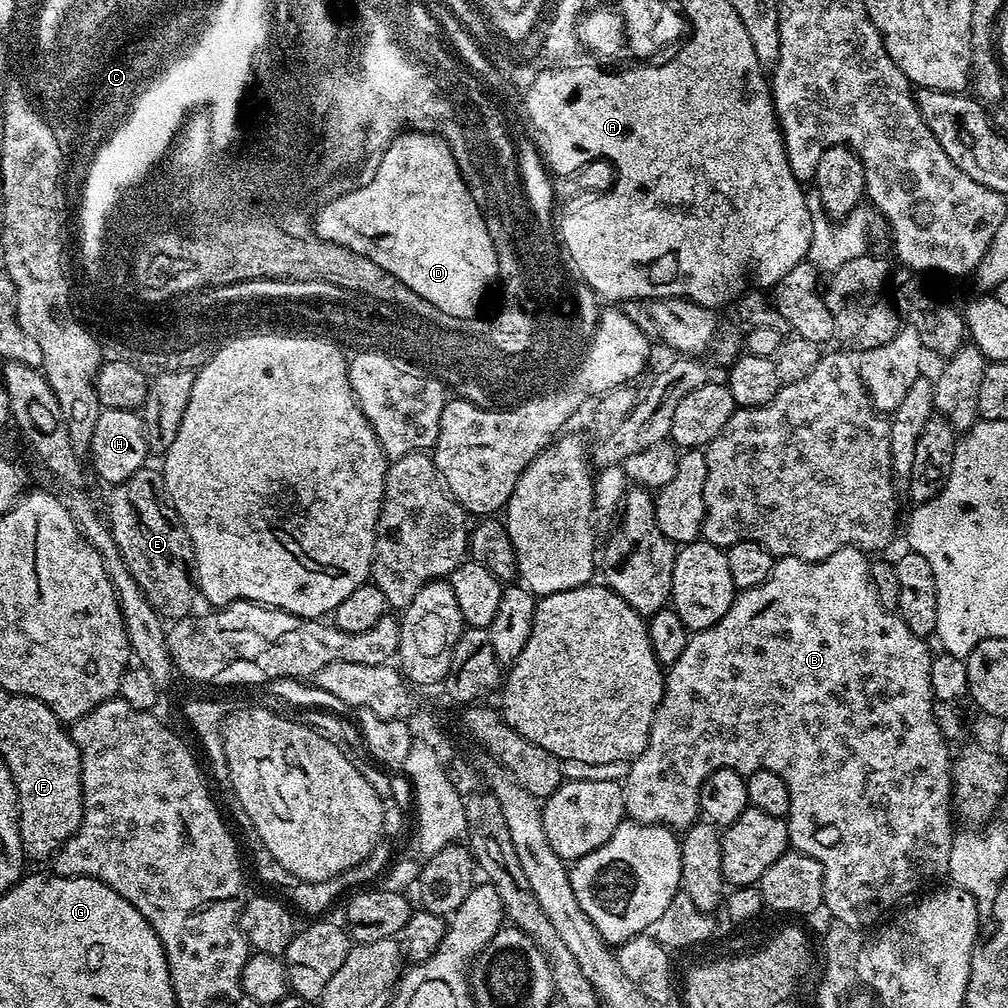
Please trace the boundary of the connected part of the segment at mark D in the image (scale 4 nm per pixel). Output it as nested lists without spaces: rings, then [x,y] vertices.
[[[402,131],[393,141],[386,154],[382,154],[381,166],[374,175],[373,181],[368,185],[359,185],[354,187],[353,192],[348,192],[345,196],[340,196],[337,200],[332,200],[329,204],[320,204],[315,216],[315,225],[317,233],[323,240],[329,240],[332,244],[337,244],[343,248],[349,248],[354,254],[362,254],[370,258],[382,270],[394,274],[394,278],[400,280],[401,285],[407,291],[413,292],[416,297],[421,296],[427,302],[433,303],[445,314],[452,314],[455,318],[470,319],[475,317],[481,310],[480,303],[484,300],[484,295],[488,292],[488,287],[492,283],[497,283],[499,277],[498,255],[495,253],[494,242],[491,241],[490,233],[487,229],[487,222],[484,221],[484,215],[475,205],[474,198],[471,197],[470,190],[463,182],[463,176],[459,172],[458,164],[454,160],[454,154],[448,149],[448,144],[439,134],[433,134],[431,131]]]

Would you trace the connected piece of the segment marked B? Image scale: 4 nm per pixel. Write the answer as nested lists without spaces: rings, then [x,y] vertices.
[[[839,548],[821,560],[779,557],[773,563],[772,573],[766,582],[743,589],[732,601],[730,610],[726,610],[724,617],[714,627],[692,632],[686,642],[686,650],[682,650],[682,658],[667,669],[662,702],[654,714],[646,750],[642,750],[642,754],[629,763],[628,773],[622,781],[627,819],[638,824],[663,824],[673,830],[689,828],[697,823],[701,815],[700,791],[714,770],[735,768],[741,774],[757,772],[760,768],[770,770],[778,774],[790,790],[792,811],[788,839],[791,847],[814,858],[824,871],[823,907],[828,908],[837,925],[849,930],[875,929],[889,914],[903,909],[909,901],[935,885],[939,876],[948,876],[954,835],[953,761],[950,756],[948,760],[949,741],[944,739],[942,730],[938,730],[938,722],[934,722],[934,697],[930,686],[933,653],[928,652],[924,644],[927,644],[925,637],[914,634],[914,630],[906,626],[899,614],[878,602],[878,590],[874,590],[872,577],[872,560],[863,548]]]

